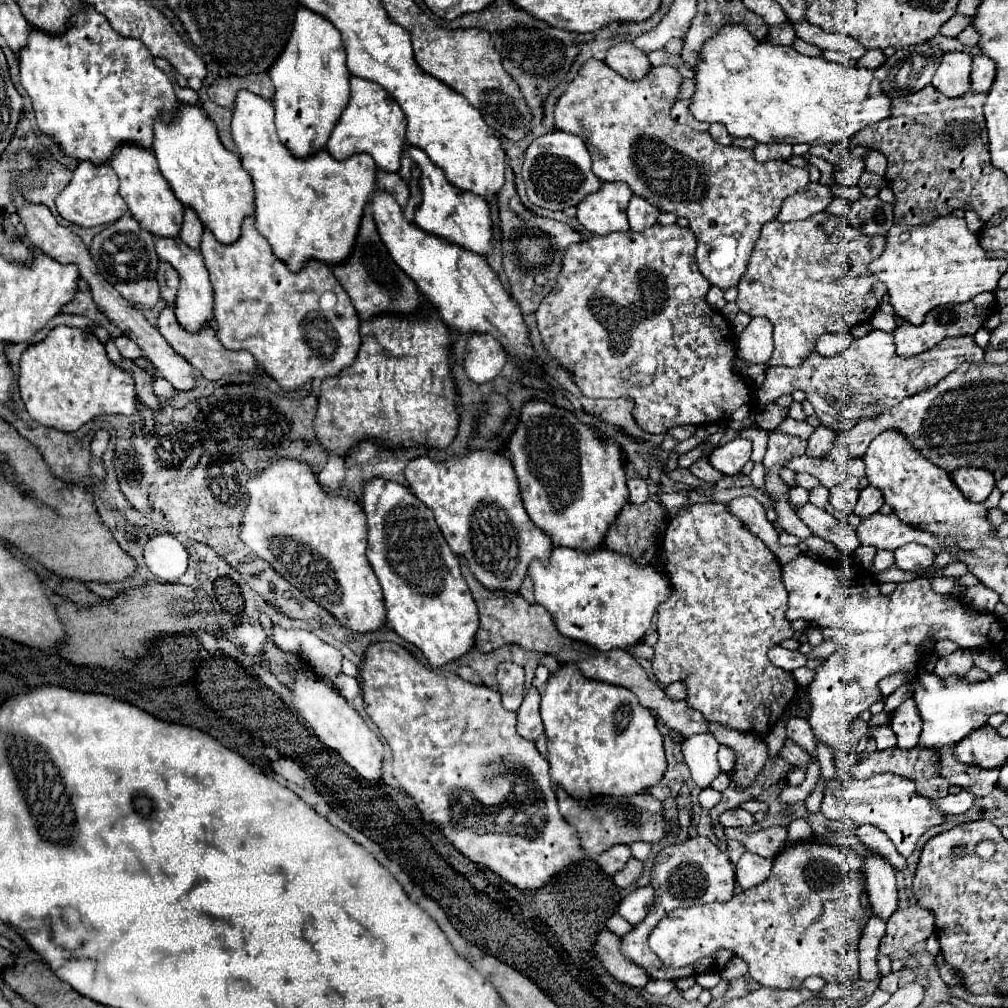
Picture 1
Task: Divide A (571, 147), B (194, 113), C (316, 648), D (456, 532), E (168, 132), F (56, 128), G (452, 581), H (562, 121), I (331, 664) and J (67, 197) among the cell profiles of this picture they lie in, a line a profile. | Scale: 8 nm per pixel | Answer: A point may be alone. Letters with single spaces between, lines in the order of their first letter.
A
B E
C I
D
F
G
H
J

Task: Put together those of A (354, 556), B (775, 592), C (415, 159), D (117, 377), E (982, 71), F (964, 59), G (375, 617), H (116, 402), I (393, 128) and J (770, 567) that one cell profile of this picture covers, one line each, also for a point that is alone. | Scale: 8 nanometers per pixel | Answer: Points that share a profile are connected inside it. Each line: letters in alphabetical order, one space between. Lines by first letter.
A G
B J
C
D H
E
F
I

